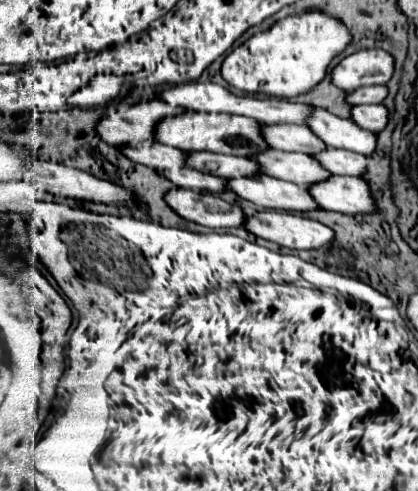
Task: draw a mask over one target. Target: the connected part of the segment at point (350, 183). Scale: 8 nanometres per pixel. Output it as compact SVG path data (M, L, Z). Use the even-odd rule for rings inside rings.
M332 176L326 182L308 188L314 200L324 210L340 214L374 214L378 202L370 190L370 184L358 176Z

